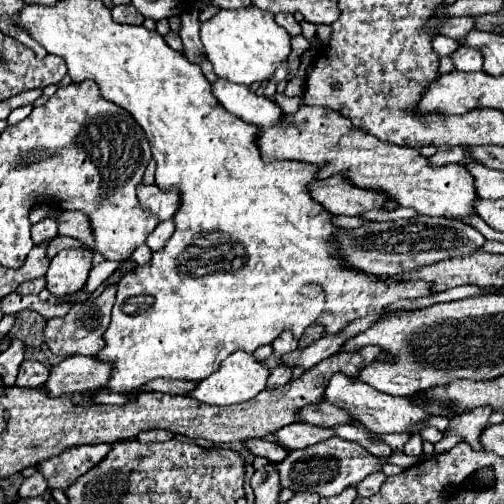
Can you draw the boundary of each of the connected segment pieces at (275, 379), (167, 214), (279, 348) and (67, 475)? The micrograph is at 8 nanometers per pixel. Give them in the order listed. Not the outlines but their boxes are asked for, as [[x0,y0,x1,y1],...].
[[268,364,292,386],[138,184,180,220],[272,332,298,356],[36,444,110,490]]

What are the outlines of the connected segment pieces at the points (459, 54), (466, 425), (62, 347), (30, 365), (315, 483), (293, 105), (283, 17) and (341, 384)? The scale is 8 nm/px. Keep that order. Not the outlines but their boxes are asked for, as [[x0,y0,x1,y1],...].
[[450,46,484,72],[446,406,491,450],[42,286,116,356],[16,360,48,388],[278,436,418,496],[272,92,302,114],[274,12,302,36],[324,374,430,434]]

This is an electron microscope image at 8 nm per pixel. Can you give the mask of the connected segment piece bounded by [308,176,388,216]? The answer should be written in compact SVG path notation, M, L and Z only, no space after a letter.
M340 176L312 182L308 184L308 192L324 210L344 216L358 216L376 208L376 200L388 200L382 192L364 192L362 188L348 184L348 180L340 180Z

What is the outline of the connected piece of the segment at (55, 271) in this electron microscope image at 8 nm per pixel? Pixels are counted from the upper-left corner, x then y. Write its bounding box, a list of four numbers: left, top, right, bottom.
[46,248,92,296]

